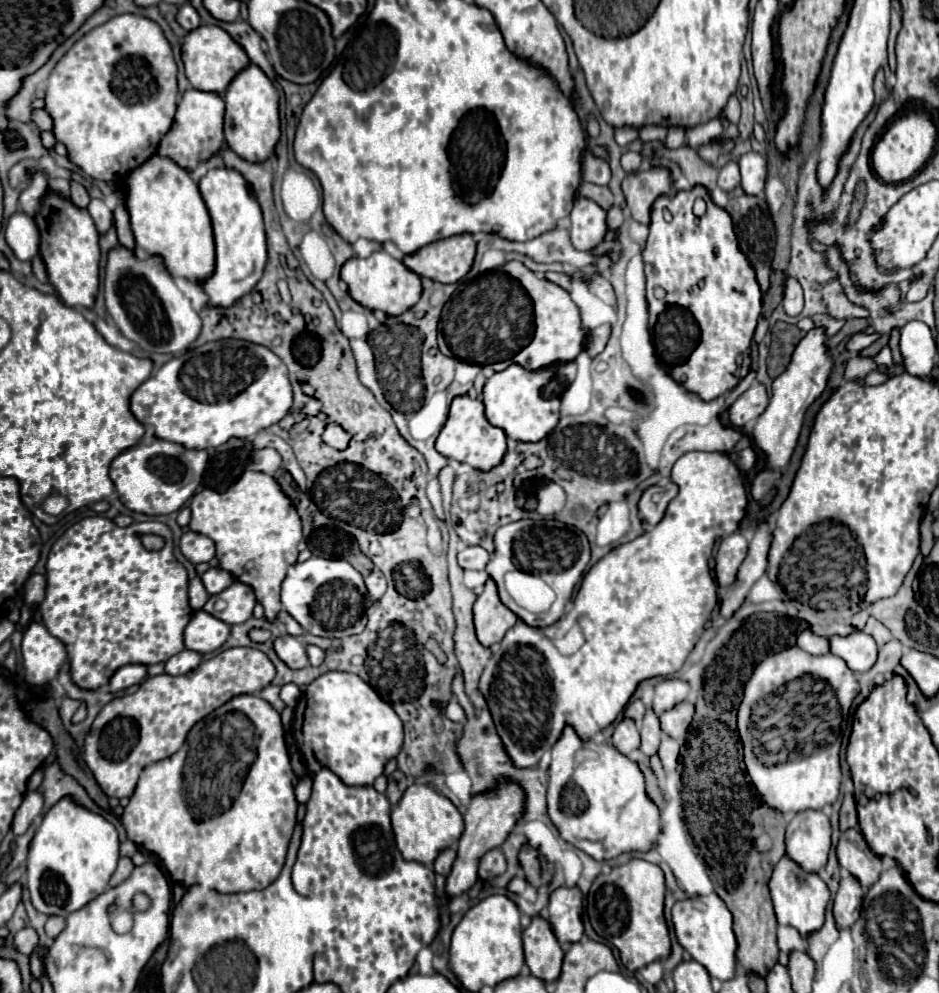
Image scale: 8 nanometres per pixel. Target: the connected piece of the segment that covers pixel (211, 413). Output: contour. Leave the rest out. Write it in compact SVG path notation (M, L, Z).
M240 339L210 341L170 359L132 395L132 413L140 423L154 425L156 437L180 443L188 449L210 449L226 443L230 437L246 439L256 435L260 429L268 429L278 423L290 407L292 385L288 381L286 365L268 347Z

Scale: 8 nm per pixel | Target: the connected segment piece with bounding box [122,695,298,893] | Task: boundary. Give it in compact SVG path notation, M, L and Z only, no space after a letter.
M240 695L228 701L226 705L222 705L220 709L216 709L206 721L212 721L212 725L244 725L244 717L252 721L252 733L256 733L256 761L252 763L252 769L248 771L248 777L244 779L244 789L240 791L240 797L236 797L230 809L226 809L218 817L197 821L193 813L184 805L182 771L186 755L188 755L188 743L185 743L172 757L152 763L142 771L136 791L130 797L128 807L124 809L122 823L126 827L128 839L156 853L162 859L164 867L168 869L170 877L174 881L184 883L186 889L194 883L200 883L220 893L258 891L258 889L266 889L284 867L288 843L292 837L292 829L296 825L298 801L294 795L294 785L292 785L294 773L290 767L290 755L288 755L286 741L284 741L280 713L268 701L256 695Z

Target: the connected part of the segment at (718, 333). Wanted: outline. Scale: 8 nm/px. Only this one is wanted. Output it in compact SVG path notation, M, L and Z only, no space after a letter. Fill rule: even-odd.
M694 187L692 191L678 191L674 199L656 199L652 205L652 223L646 249L642 251L644 271L646 271L646 299L650 305L650 329L652 329L652 343L654 343L654 325L658 317L668 307L684 307L696 319L700 327L700 341L696 349L690 353L686 363L666 367L662 361L660 365L664 371L686 391L696 393L702 401L712 401L738 385L738 381L750 371L750 341L756 329L756 321L760 317L762 307L762 293L744 253L740 253L736 245L736 235L732 233L732 219L724 209L718 209L708 191L704 187ZM696 199L706 201L706 213L696 217L692 213L692 205ZM656 287L662 287L666 295L662 299L656 297Z

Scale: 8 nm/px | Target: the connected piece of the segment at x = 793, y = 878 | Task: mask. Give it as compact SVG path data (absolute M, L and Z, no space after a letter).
M784 855L774 867L774 873L770 879L770 893L772 893L772 903L774 903L778 923L796 927L804 939L808 937L810 931L820 929L820 925L824 923L824 911L830 901L830 891L826 883L816 873L806 873L788 855Z

